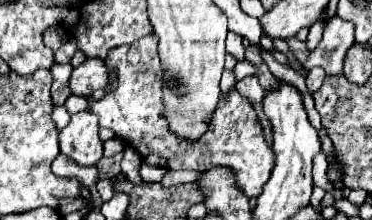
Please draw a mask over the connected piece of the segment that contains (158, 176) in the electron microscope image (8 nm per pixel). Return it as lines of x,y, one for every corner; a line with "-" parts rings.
143,162
141,164
139,174
140,177
143,179
148,179
146,182
160,182
163,176
168,172
168,169
164,169
163,167
156,167
156,166
145,166
143,164
147,164

